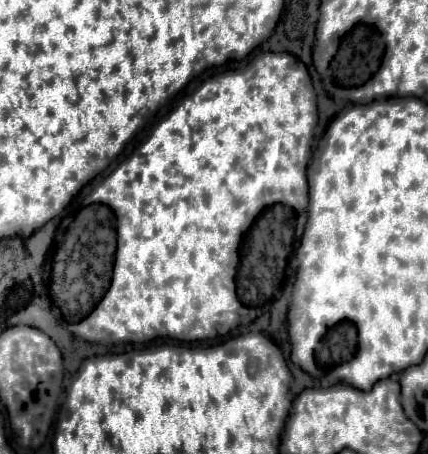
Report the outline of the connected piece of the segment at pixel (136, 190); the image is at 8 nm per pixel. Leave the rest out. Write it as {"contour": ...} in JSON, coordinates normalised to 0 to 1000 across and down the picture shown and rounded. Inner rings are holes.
{"contour":[[[610,117],[565,152],[533,154],[481,176],[470,196],[432,214],[418,236],[367,275],[329,330],[297,346],[250,390],[203,405],[189,443],[208,456],[175,474],[147,540],[129,557],[119,601],[119,645],[129,645],[129,667],[147,703],[157,711],[185,707],[161,716],[175,742],[241,760],[343,756],[381,742],[451,756],[530,738],[540,725],[600,703],[600,685],[591,681],[619,685],[633,672],[633,703],[647,698],[643,747],[671,764],[666,689],[685,601],[661,606],[661,597],[685,540],[689,469],[703,474],[717,460],[717,359],[731,284],[741,275],[736,205],[722,178],[722,161],[694,126],[675,117]],[[657,623],[666,628],[666,659],[647,672]]]}

